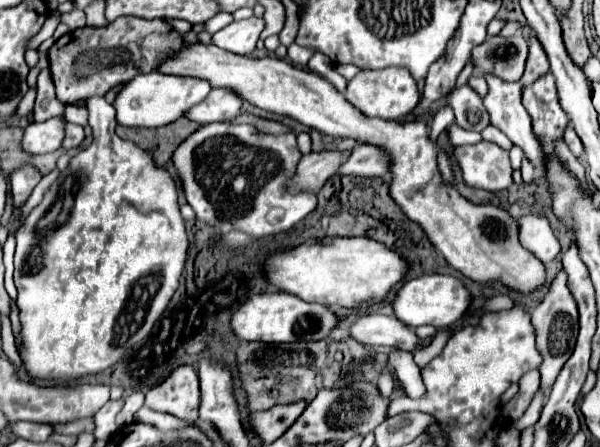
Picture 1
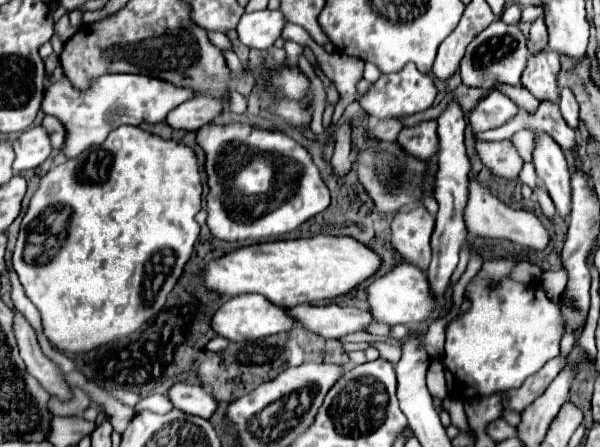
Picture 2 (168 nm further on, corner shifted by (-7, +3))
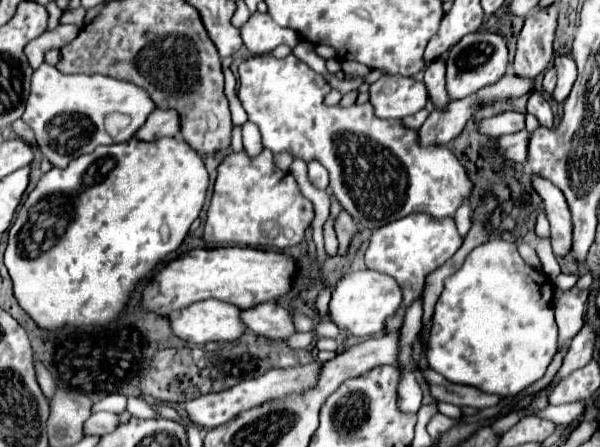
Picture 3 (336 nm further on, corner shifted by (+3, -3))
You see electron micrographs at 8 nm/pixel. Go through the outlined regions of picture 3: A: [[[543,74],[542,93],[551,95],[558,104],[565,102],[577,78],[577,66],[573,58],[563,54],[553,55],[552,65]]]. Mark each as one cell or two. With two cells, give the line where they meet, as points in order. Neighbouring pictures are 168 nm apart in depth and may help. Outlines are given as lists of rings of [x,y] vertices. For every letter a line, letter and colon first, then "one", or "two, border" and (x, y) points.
A: two, border (552, 65), (556, 73), (556, 81), (551, 95)

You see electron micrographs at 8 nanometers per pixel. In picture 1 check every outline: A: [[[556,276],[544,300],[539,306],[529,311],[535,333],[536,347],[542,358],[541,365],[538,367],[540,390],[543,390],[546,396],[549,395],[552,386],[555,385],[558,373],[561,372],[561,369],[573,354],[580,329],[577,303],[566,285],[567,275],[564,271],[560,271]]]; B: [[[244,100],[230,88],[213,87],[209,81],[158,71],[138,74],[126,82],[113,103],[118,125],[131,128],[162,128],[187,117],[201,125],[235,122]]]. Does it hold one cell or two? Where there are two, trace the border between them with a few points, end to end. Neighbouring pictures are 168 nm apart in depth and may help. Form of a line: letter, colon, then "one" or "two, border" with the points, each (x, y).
A: one
B: two, border (214, 87), (199, 102), (185, 116)

